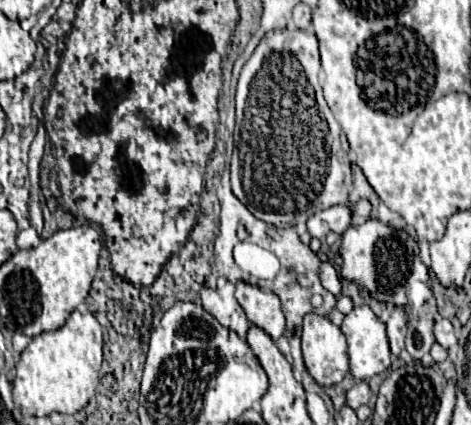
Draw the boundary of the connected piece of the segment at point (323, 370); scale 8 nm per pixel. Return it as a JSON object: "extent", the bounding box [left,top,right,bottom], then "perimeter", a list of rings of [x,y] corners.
{"extent":[302,312,348,386],"perimeter":[[[312,312],[304,316],[302,354],[308,372],[320,386],[338,384],[348,372],[346,336],[328,316]]]}

